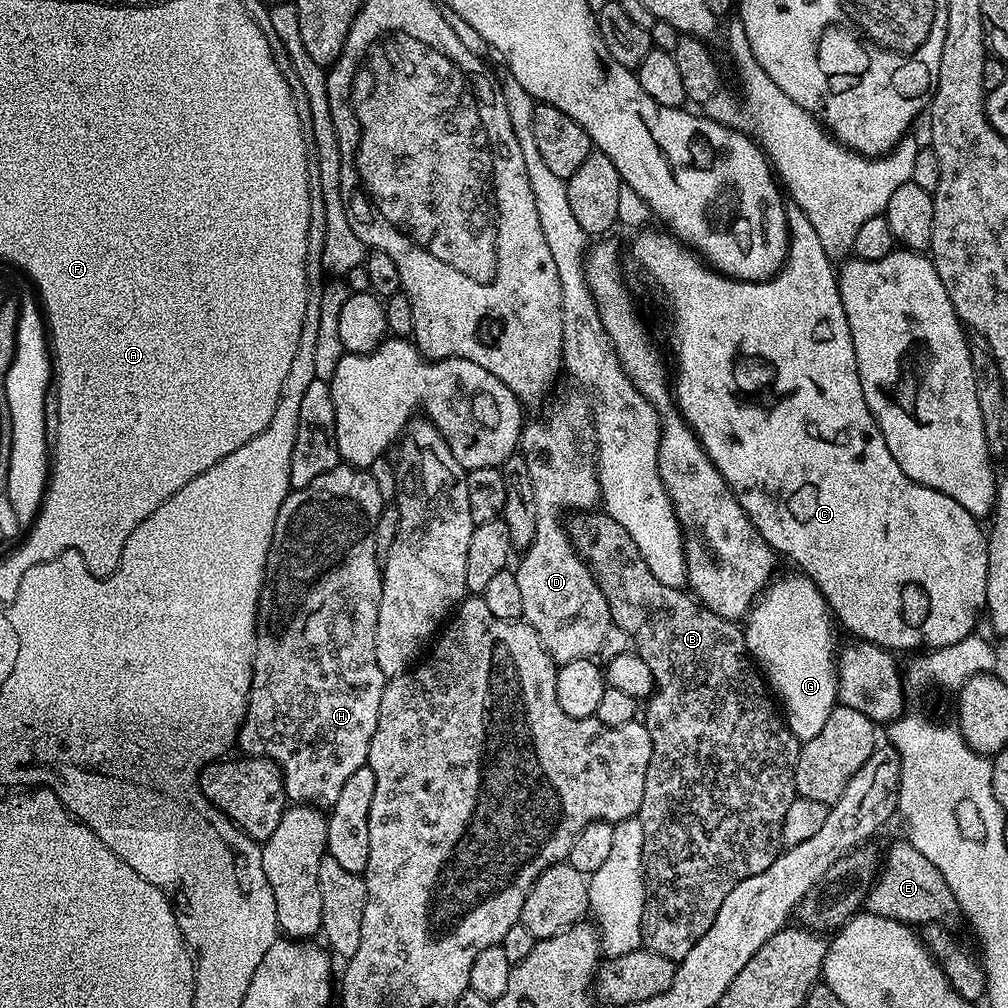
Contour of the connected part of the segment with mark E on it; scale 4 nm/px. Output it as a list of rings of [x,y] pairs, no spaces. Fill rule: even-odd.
[[[904,838],[890,845],[888,853],[882,856],[882,867],[866,893],[866,908],[875,916],[909,926],[948,924],[955,916],[961,915],[960,903],[954,898],[950,886],[946,886],[946,878],[942,878],[938,866],[934,866],[926,854],[914,850],[914,846]]]

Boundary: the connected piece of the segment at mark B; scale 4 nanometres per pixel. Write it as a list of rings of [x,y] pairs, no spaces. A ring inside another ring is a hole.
[[[592,510],[587,512],[576,512],[573,520],[567,521],[568,536],[572,545],[576,547],[592,572],[592,577],[598,582],[602,594],[606,598],[606,606],[610,606],[612,623],[617,628],[626,630],[626,634],[632,636],[634,651],[645,660],[646,666],[655,680],[655,691],[647,698],[648,709],[643,709],[642,722],[650,734],[652,753],[650,754],[650,766],[646,766],[646,786],[642,786],[642,806],[638,813],[642,822],[642,866],[644,867],[644,886],[646,895],[644,897],[644,917],[640,934],[643,947],[649,952],[657,952],[666,958],[679,962],[694,950],[694,942],[710,930],[710,922],[718,914],[718,906],[746,878],[754,874],[762,874],[766,866],[781,851],[782,841],[780,831],[782,830],[782,818],[786,818],[786,810],[790,810],[790,802],[798,799],[796,795],[796,763],[800,757],[801,741],[796,735],[789,731],[781,713],[777,711],[774,704],[764,704],[764,696],[756,696],[756,684],[744,684],[744,680],[752,680],[753,672],[748,668],[753,665],[745,647],[744,633],[733,621],[714,614],[703,604],[697,602],[687,591],[662,586],[654,574],[650,574],[650,566],[646,566],[646,558],[638,554],[638,546],[634,546],[634,538],[626,534],[626,526],[618,526],[614,518],[610,518],[603,510]]]

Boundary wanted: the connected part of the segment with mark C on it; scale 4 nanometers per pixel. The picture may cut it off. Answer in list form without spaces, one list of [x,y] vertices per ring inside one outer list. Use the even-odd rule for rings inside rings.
[[[793,202],[785,203],[784,213],[786,214],[786,222],[788,223],[788,256],[784,260],[784,264],[775,276],[768,280],[734,280],[727,276],[720,275],[715,268],[709,268],[703,260],[700,259],[697,253],[691,248],[680,243],[671,232],[660,230],[661,232],[648,232],[649,230],[640,230],[635,233],[636,241],[632,244],[632,260],[640,267],[640,272],[664,295],[664,300],[668,303],[668,312],[672,315],[672,352],[676,355],[676,368],[674,364],[674,403],[680,410],[680,415],[687,420],[692,431],[695,432],[700,439],[701,446],[706,450],[706,454],[710,458],[710,462],[714,462],[716,469],[722,474],[724,481],[728,483],[728,490],[735,496],[738,503],[742,506],[742,510],[746,510],[746,514],[750,518],[750,522],[755,528],[760,531],[762,538],[766,538],[766,542],[774,549],[781,557],[789,556],[794,563],[797,564],[799,571],[803,575],[809,576],[814,582],[814,586],[818,586],[818,590],[824,595],[824,600],[828,604],[829,610],[833,617],[838,621],[839,627],[845,628],[848,632],[853,632],[857,641],[868,641],[871,644],[876,644],[880,648],[887,650],[897,650],[896,648],[920,648],[916,650],[931,650],[933,648],[941,648],[942,646],[950,646],[954,642],[958,642],[962,638],[973,635],[976,624],[976,619],[981,619],[982,613],[985,611],[984,603],[986,602],[986,558],[988,557],[988,541],[986,539],[985,529],[979,528],[977,517],[971,516],[965,508],[958,506],[958,502],[954,502],[954,498],[950,498],[946,494],[942,494],[938,490],[934,490],[930,486],[922,486],[918,482],[914,482],[902,470],[902,466],[898,466],[898,462],[894,462],[894,454],[890,454],[890,446],[886,446],[886,438],[882,438],[882,430],[878,426],[878,422],[874,418],[874,414],[870,410],[870,406],[866,406],[866,398],[862,394],[862,382],[858,374],[858,362],[854,354],[854,342],[850,338],[850,326],[846,322],[846,310],[842,310],[842,298],[840,297],[840,285],[838,283],[838,272],[834,267],[834,260],[828,256],[825,247],[822,246],[821,239],[818,238],[817,231],[814,230],[813,223],[806,214],[802,212],[798,205]]]

